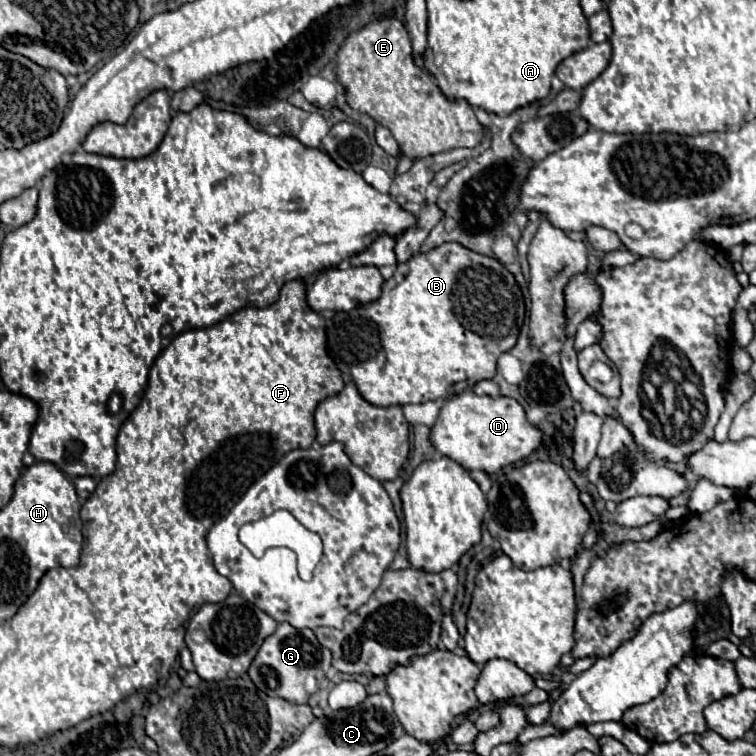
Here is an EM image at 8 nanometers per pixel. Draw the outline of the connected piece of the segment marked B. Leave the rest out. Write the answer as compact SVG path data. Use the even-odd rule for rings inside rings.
M445 242L425 254L415 254L411 256L407 262L399 264L395 274L385 280L383 284L383 294L369 302L369 304L359 304L357 308L353 308L353 312L337 312L335 318L331 316L331 320L327 322L327 352L331 356L331 360L335 362L335 366L341 370L341 374L347 374L355 384L357 390L361 392L361 396L365 400L369 400L375 406L403 406L403 404L421 404L421 402L429 402L429 400L439 400L439 398L447 398L449 390L453 384L457 382L463 383L463 390L469 388L479 382L479 380L487 380L495 376L495 364L501 352L509 352L515 342L517 342L517 334L519 328L523 324L525 318L525 304L523 304L523 294L513 278L513 274L495 258L477 254L457 242Z

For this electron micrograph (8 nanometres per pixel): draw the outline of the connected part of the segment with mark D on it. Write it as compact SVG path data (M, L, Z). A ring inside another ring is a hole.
M465 390L445 400L431 428L429 440L435 450L459 462L465 470L483 470L487 474L495 474L503 466L527 458L533 450L537 450L541 446L543 432L527 424L525 410L517 400L505 396L477 396L475 392Z

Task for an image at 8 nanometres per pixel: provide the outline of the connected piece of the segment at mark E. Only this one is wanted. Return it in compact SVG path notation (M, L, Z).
M387 14L383 18L377 18L363 28L351 32L343 44L337 50L335 58L335 74L341 86L345 88L347 104L353 110L359 110L363 114L369 114L377 124L391 130L395 140L399 142L401 154L409 158L425 158L433 156L451 148L473 148L483 138L483 126L477 122L473 108L465 100L449 100L433 80L429 72L419 68L411 54L411 40L409 34L399 18L393 14Z

